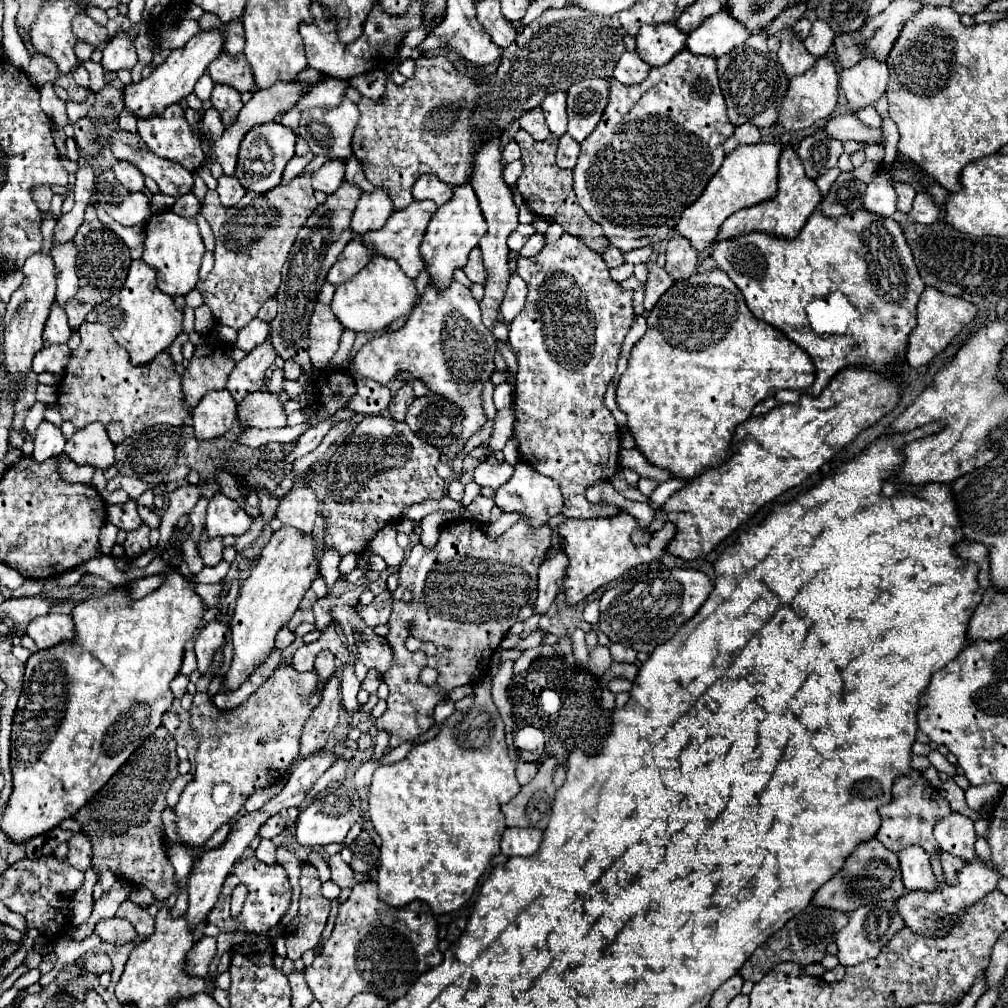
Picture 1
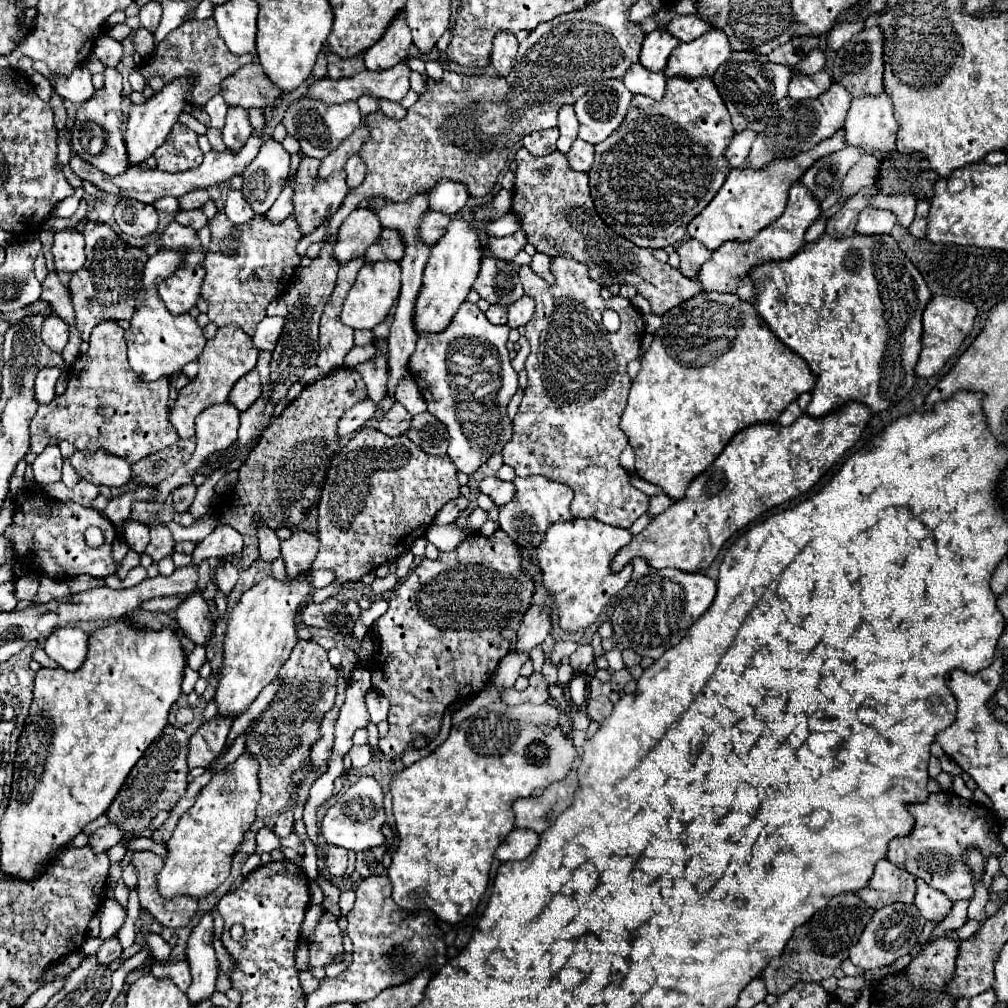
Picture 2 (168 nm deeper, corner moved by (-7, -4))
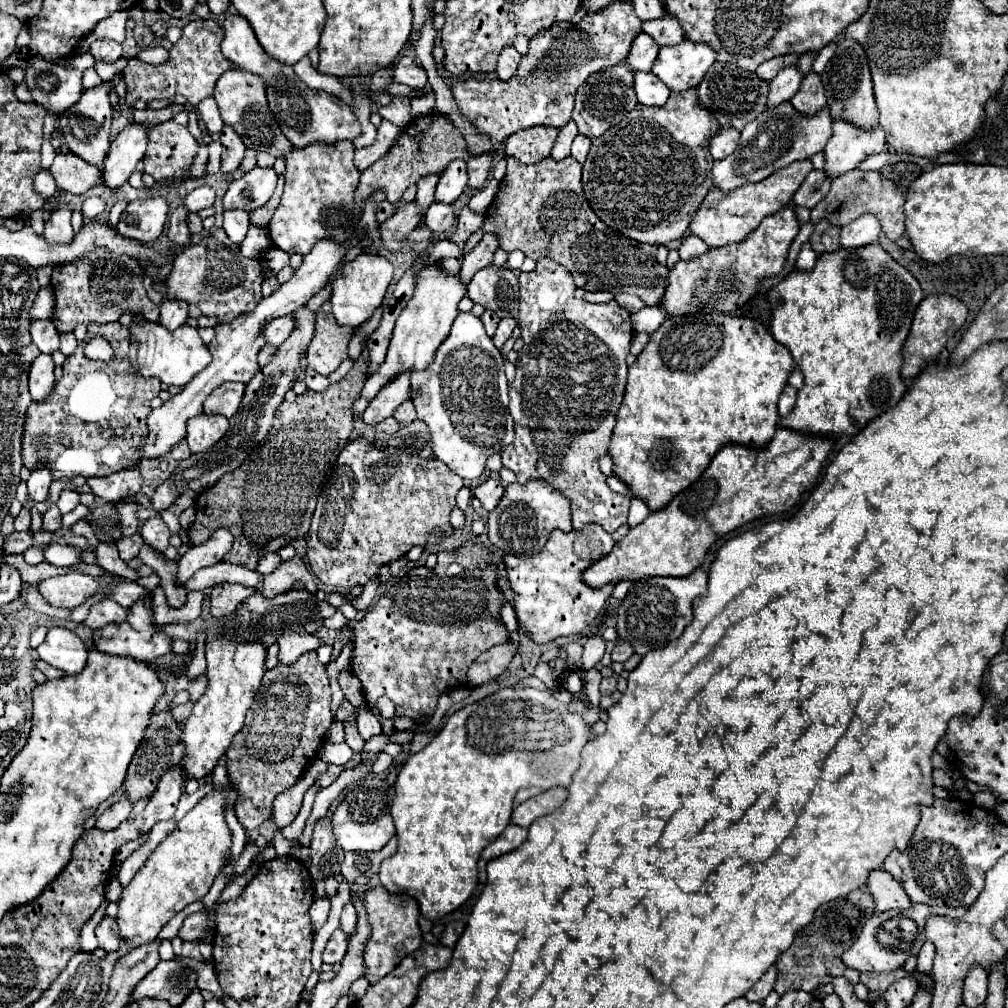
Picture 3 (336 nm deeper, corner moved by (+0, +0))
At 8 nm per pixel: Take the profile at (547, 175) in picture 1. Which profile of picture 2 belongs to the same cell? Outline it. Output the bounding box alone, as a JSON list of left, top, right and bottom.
[511,147,701,315]

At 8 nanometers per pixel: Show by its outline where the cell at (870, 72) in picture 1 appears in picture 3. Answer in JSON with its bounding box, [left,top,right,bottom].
[824,119,888,179]

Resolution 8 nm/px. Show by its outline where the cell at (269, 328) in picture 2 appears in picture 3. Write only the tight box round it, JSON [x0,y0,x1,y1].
[262,315,292,345]

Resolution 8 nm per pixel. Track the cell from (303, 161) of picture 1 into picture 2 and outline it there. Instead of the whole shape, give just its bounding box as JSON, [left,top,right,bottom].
[265,179,293,223]

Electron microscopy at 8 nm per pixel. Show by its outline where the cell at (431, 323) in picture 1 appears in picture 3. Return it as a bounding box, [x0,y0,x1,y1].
[410,311,514,479]

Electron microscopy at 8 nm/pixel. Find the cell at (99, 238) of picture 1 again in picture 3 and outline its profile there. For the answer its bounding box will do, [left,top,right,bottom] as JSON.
[50,247,158,331]

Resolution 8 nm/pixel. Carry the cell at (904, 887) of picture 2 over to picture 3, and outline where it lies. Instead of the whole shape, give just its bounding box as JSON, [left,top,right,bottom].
[866,869,910,911]

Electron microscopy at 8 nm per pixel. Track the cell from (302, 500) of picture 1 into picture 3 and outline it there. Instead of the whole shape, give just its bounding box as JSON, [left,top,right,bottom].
[262,553,318,597]

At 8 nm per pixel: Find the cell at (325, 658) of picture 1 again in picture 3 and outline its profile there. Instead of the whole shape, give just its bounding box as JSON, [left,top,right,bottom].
[228,651,332,829]

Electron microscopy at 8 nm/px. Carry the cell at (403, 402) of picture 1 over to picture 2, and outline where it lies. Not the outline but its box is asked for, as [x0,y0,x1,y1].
[379,403,411,437]

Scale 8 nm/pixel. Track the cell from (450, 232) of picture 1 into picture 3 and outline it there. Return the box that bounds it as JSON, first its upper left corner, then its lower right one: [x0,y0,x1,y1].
[352,261,466,415]

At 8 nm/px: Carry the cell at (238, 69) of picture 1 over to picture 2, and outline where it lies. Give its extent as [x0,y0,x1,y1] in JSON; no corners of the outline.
[221,61,283,111]

